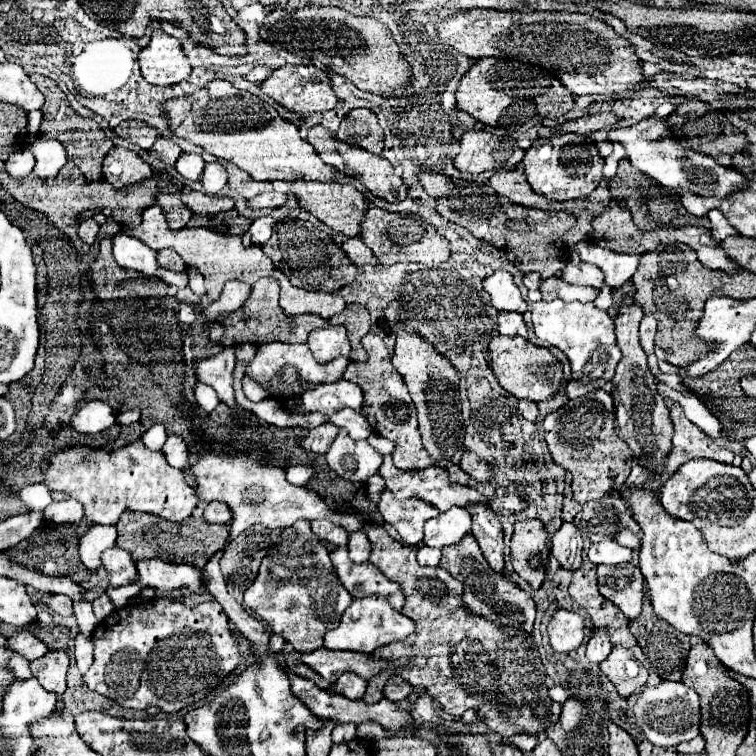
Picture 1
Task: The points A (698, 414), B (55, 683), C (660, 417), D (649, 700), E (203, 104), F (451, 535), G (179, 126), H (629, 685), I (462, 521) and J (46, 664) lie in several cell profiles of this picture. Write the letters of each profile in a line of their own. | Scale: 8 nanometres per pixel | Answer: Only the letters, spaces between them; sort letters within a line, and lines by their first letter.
A
B J
C
D
E G
F I
H

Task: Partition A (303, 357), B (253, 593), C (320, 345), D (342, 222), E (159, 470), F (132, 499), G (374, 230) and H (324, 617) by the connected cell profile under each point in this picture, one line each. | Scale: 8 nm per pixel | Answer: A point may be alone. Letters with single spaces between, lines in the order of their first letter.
A
B H
C
D
E F
G

